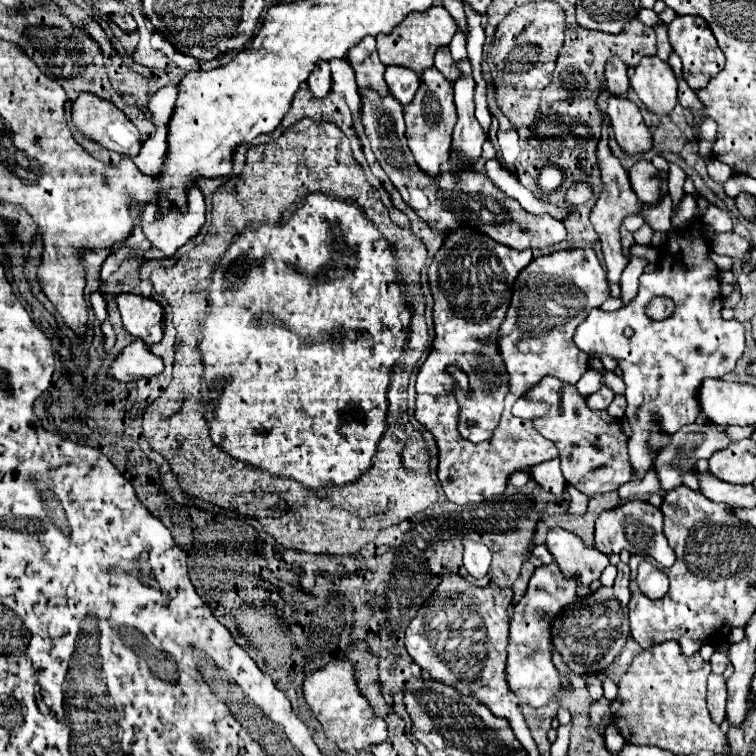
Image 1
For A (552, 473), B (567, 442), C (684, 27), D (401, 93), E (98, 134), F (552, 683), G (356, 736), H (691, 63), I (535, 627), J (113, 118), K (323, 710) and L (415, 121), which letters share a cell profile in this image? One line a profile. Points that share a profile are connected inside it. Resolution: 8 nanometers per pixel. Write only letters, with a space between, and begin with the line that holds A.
A
B
C H
D
E J
F I
G K
L

